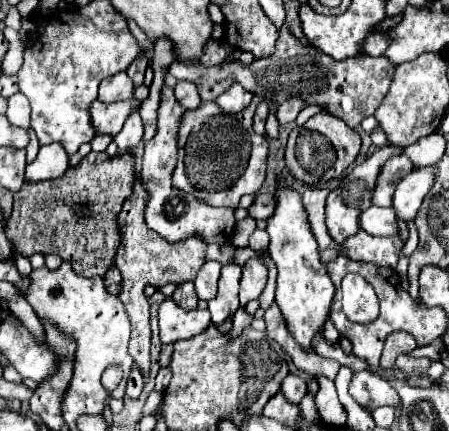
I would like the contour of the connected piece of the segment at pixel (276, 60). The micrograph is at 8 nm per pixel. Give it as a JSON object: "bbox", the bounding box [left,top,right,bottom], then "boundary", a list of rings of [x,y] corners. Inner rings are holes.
{"bbox":[167,25,394,127],"boundary":[[[284,25],[276,43],[276,51],[270,57],[258,59],[252,65],[242,65],[238,61],[228,63],[224,67],[190,67],[186,63],[174,63],[167,71],[178,80],[186,77],[188,81],[198,85],[202,103],[214,101],[216,95],[222,95],[232,83],[242,83],[250,93],[262,95],[272,99],[276,105],[282,105],[288,97],[304,95],[304,99],[310,103],[322,103],[326,105],[326,111],[342,119],[348,127],[358,127],[360,121],[366,115],[374,115],[378,105],[382,103],[384,95],[388,93],[394,65],[386,57],[370,57],[360,55],[344,61],[334,61],[332,57],[320,53],[314,47],[302,47],[296,37],[288,33],[288,27]]]}

